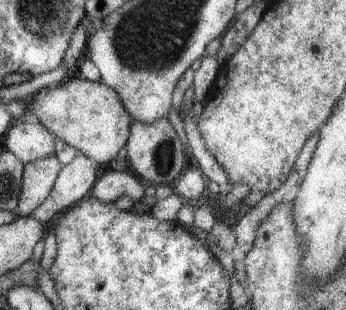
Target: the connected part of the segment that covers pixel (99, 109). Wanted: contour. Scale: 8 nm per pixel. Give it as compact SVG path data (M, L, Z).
M72 74L58 85L55 84L47 89L41 89L36 94L28 97L25 110L30 114L34 114L55 138L61 139L65 144L72 146L80 154L89 157L98 164L110 163L116 159L122 147L129 141L130 126L133 122L112 88L100 82L79 79L75 74Z

